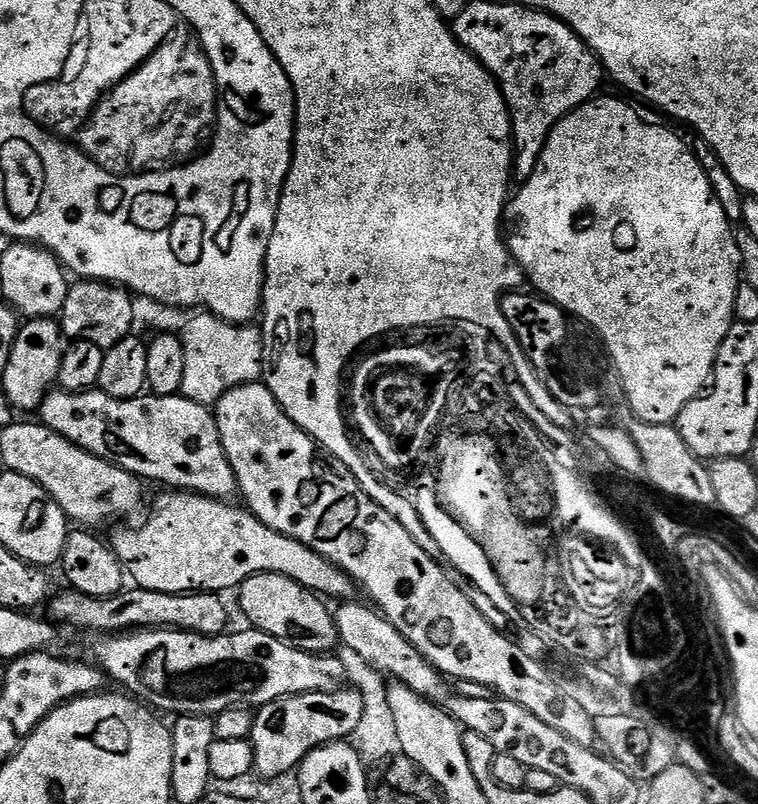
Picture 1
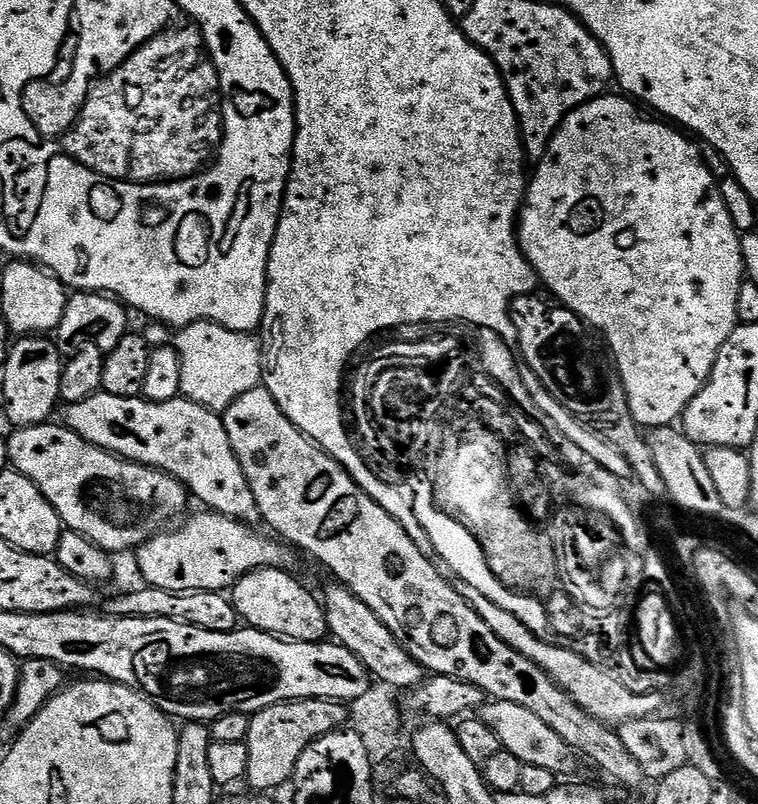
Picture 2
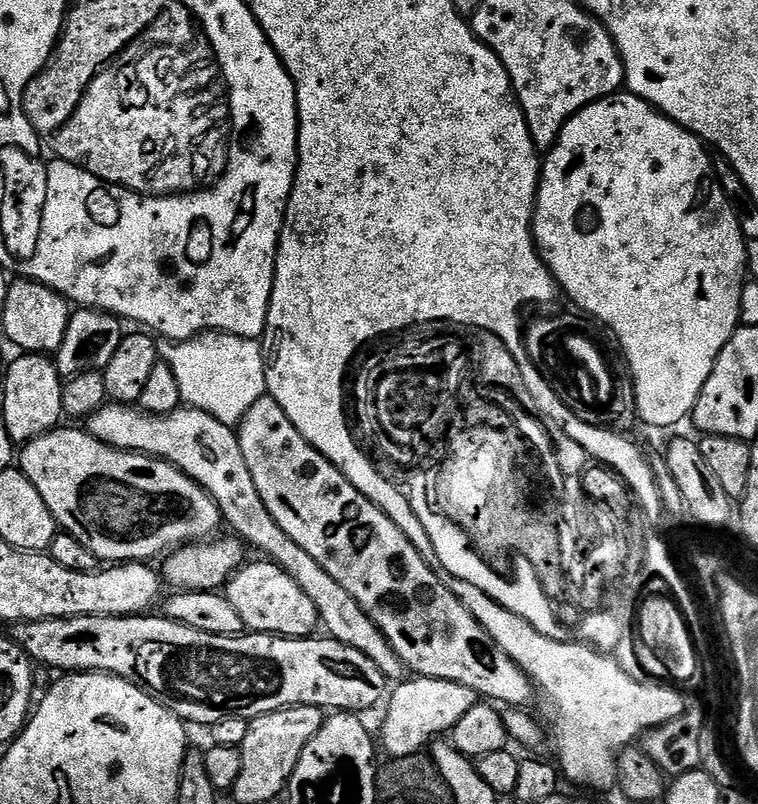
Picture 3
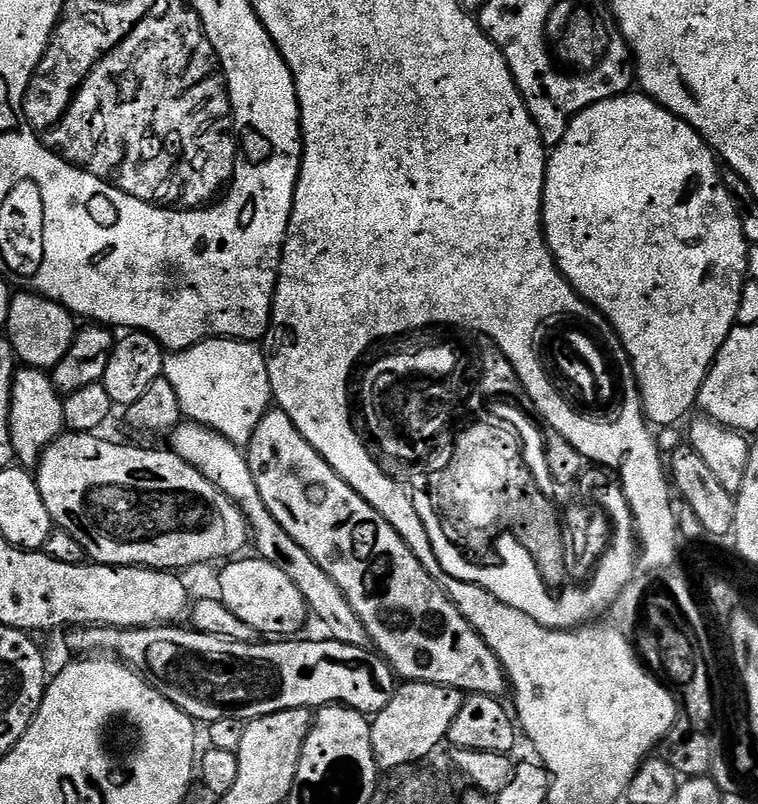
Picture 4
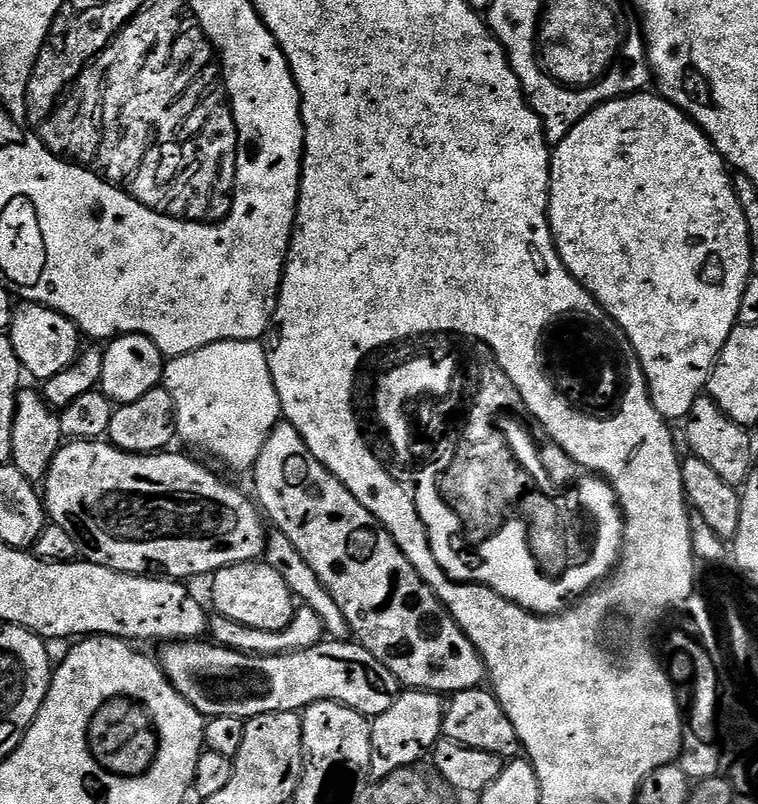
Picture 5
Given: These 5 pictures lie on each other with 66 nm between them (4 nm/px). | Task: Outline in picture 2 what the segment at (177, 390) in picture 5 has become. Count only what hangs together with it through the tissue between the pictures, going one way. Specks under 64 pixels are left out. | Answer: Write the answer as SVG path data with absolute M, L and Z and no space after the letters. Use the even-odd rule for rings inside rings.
M203 320L179 329L175 336L174 347L178 358L182 362L180 396L183 399L193 400L202 406L206 406L211 412L222 414L235 400L242 398L242 394L261 387L264 374L264 357L261 341L255 335L226 330L226 326L218 326L217 324L211 324L208 320Z

